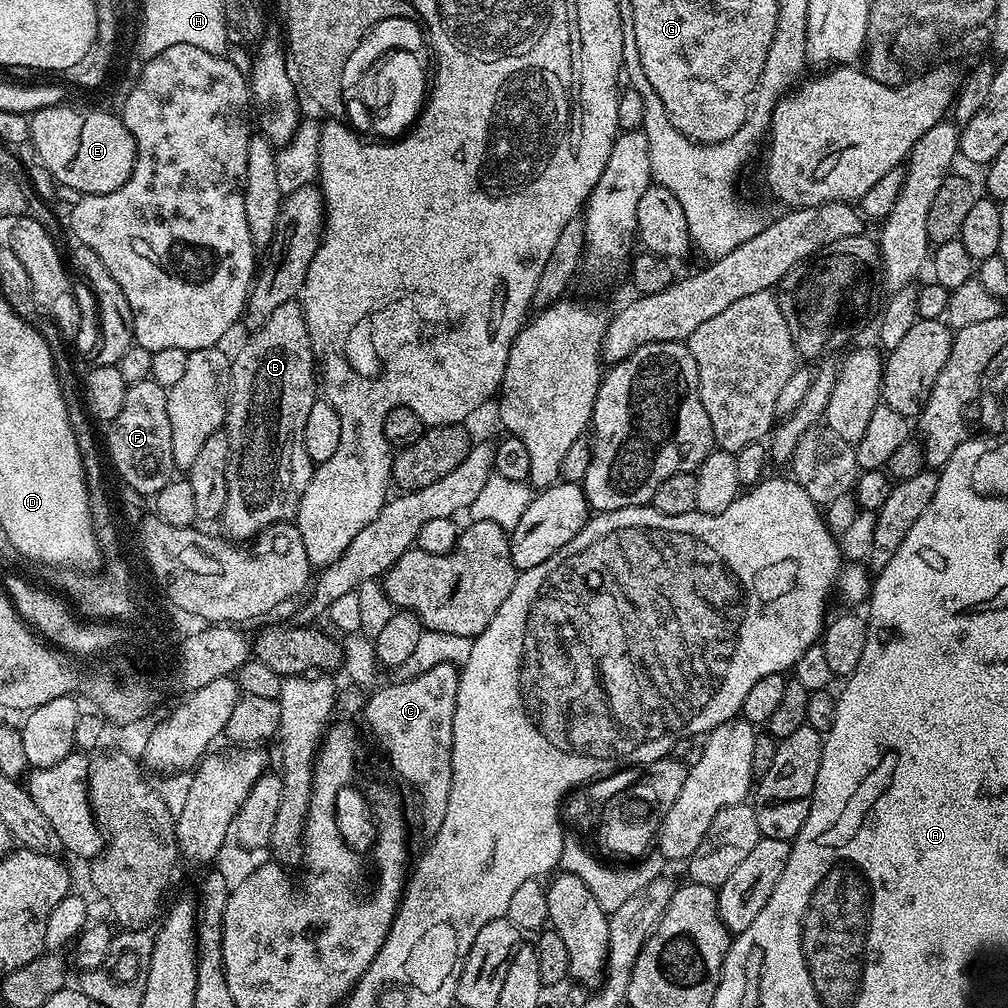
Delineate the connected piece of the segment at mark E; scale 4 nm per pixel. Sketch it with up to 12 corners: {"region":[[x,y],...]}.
{"region":[[112,112],[30,116],[31,147],[57,185],[113,192],[136,143]]}

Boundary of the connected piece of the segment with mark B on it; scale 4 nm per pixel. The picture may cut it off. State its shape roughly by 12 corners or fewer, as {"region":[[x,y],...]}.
{"region":[[282,303],[232,362],[232,542],[291,521],[318,372]]}

